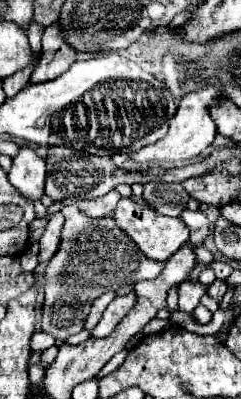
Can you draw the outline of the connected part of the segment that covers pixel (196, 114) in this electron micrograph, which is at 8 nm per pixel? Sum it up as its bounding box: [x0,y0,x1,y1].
[129,84,221,164]

